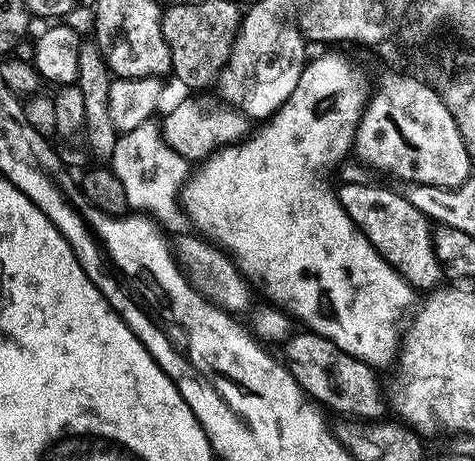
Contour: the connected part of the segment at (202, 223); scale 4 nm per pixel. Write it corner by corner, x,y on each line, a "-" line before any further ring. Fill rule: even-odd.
337,52
324,53
321,57
316,57
307,62
298,79
298,87
282,103
282,107
271,117
263,122
261,129
253,128
243,141
233,145
225,145
217,148
209,157
203,158
199,162
200,166
191,170
190,176
184,182
184,186
178,196
180,207
184,210
190,222
191,228
201,237
210,241
213,245
219,246
229,257
233,259
237,268
240,269
241,276
251,286
253,290
261,289
263,295
271,304
283,310
288,316
297,321
300,320
305,330
322,335
334,343
346,355
354,355
359,361
364,361
373,367
391,362
393,355
398,349
398,329
396,333
396,320
404,313
404,308
408,305
408,300
414,296
414,290
382,255
366,239
363,229
358,229
353,214
347,213
341,194
336,194
333,177
338,168
344,164
346,158
353,152
356,144
356,132
360,126
360,116
364,113
364,106
368,104
370,96
370,81
367,76
362,79
352,79
348,73
344,73
340,65
340,55

